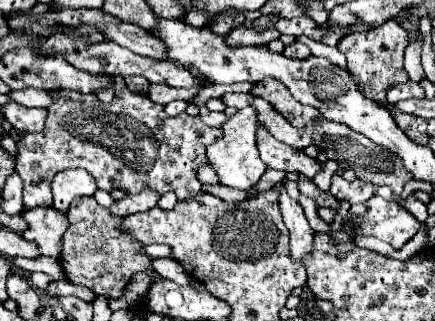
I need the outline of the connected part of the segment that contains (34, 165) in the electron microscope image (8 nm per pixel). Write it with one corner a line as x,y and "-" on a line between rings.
125,89
121,97
115,95
111,105
103,105
95,95
81,95
77,91
51,91
55,97
55,103
47,109
49,117
45,123
45,129
37,135
23,135
23,139
17,143
17,175
23,179
23,203
25,207
51,207
51,179
55,173
71,167
87,169
95,181
97,187
103,191
111,189
123,189
127,195
137,195
143,189
153,189
159,195
173,191
179,201
185,201
189,197
195,197
201,193
203,183
197,179
197,171
201,165
209,165
207,159
207,147
223,137
223,131
217,127
205,125
199,117
191,117
187,113
181,113
177,117
165,115
163,107
153,103
149,97
141,97

